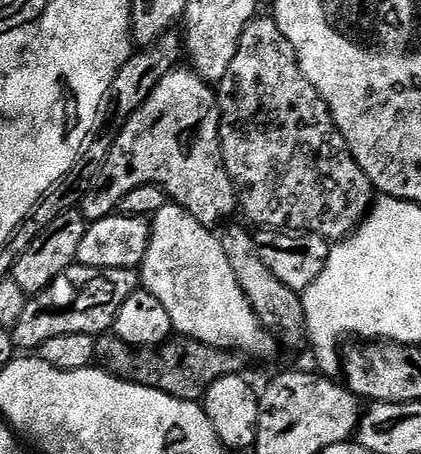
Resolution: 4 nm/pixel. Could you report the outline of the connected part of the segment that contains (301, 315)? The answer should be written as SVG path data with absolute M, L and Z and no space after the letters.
M242 225L243 227L229 226L225 227L226 231L221 231L222 247L228 256L228 264L232 264L232 272L236 272L236 280L240 284L240 288L250 298L262 325L283 347L305 343L308 335L302 294L280 284L280 280L276 280L276 276L272 276L272 271L264 265L264 260L260 260L260 252L254 242L254 234L245 225Z

